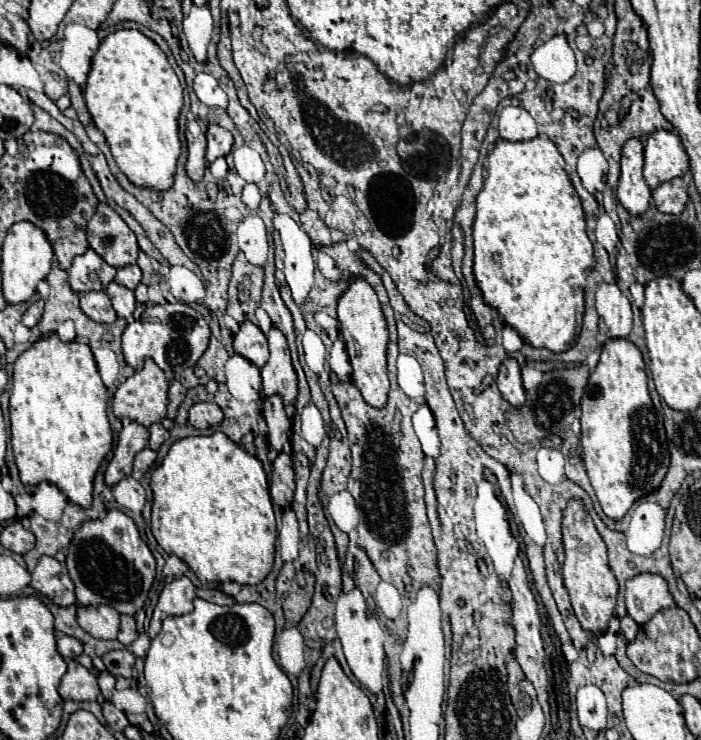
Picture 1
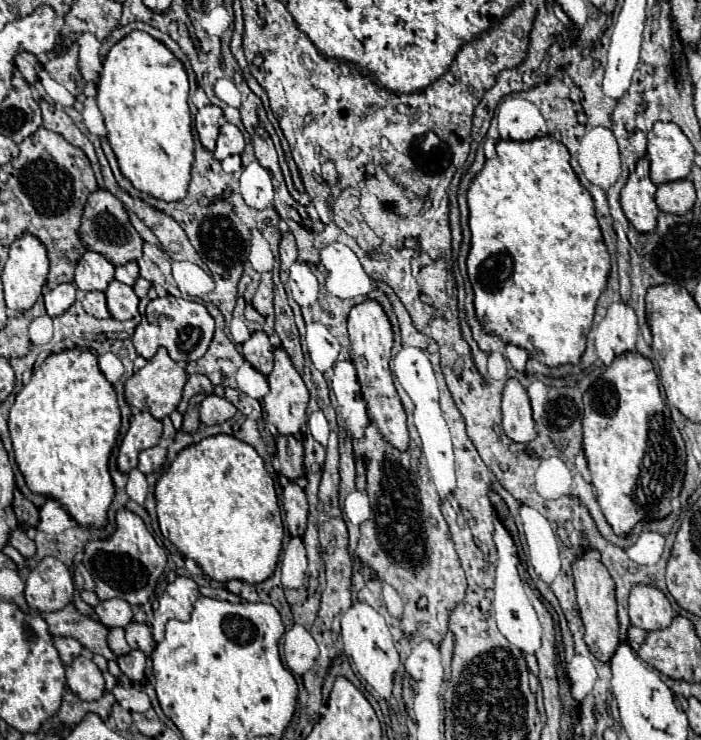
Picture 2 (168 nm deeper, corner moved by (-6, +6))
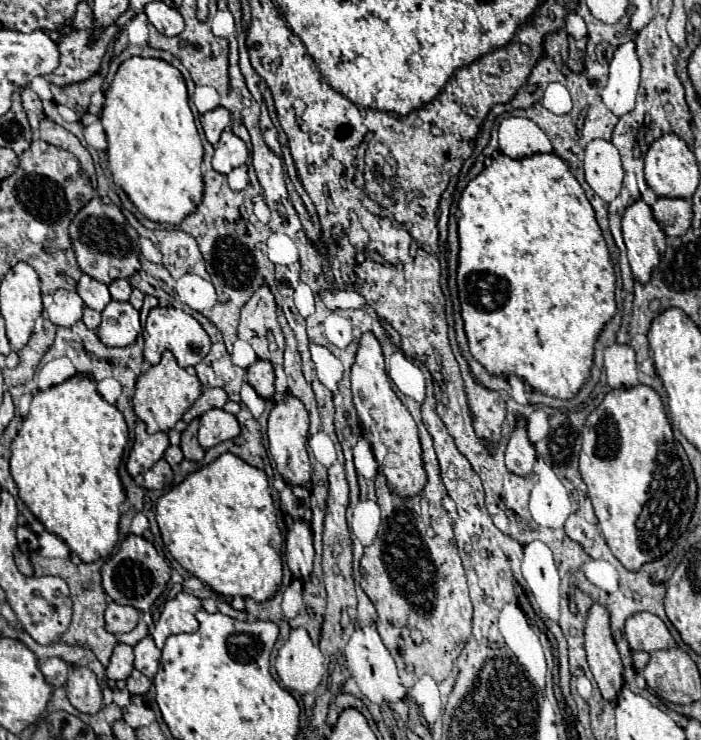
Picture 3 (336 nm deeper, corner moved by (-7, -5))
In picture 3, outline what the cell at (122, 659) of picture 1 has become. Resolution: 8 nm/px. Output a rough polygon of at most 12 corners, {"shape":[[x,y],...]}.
{"shape":[[132,671],[128,677],[128,691],[144,695],[152,685],[146,675]]}

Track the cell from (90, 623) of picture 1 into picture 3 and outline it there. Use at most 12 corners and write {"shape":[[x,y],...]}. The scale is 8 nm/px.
{"shape":[[114,601],[106,607],[106,629],[128,633],[138,623],[138,611]]}

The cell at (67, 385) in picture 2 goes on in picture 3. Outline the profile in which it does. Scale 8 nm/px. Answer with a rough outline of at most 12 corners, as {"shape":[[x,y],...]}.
{"shape":[[74,375],[12,443],[20,499],[82,563],[126,501],[122,413]]}

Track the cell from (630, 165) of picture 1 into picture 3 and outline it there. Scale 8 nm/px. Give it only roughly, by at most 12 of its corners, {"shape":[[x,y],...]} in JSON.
{"shape":[[642,199],[626,209],[622,237],[634,279],[648,283],[666,235]]}

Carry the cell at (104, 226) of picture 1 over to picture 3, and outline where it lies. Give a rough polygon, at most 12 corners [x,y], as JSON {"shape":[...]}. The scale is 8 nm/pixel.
{"shape":[[108,197],[70,223],[80,269],[110,285],[140,271],[138,233]]}

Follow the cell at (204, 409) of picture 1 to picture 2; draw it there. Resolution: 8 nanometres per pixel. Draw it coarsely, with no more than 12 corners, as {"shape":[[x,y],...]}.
{"shape":[[215,394],[201,402],[201,422],[221,424],[237,408]]}

